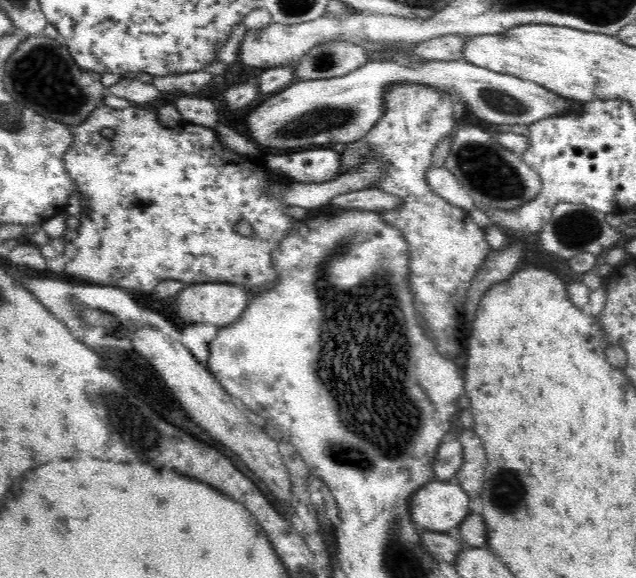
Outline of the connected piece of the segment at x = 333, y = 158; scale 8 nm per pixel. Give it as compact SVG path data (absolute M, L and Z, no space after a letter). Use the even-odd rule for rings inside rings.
M304 148L289 154L267 154L257 158L270 174L283 176L294 183L328 182L340 174L340 153L326 148Z

